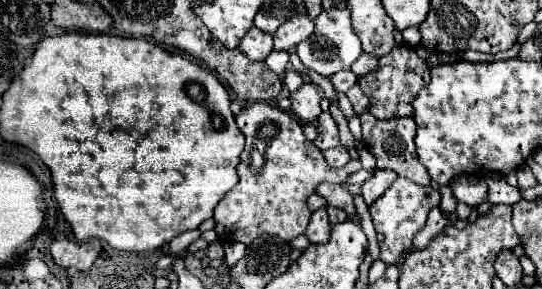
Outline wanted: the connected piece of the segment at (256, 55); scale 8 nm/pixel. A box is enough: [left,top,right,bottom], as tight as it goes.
[238,28,272,62]

